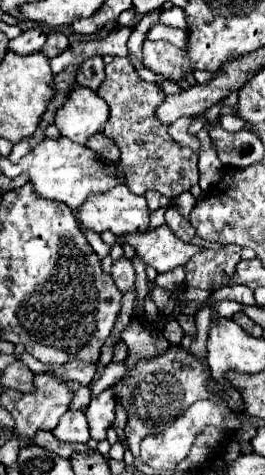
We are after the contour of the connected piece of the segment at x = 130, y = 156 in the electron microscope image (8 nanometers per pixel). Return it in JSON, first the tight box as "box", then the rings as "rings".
{"box":[97,56,199,198],"rings":[[[115,56],[113,62],[105,66],[105,80],[101,82],[97,94],[111,108],[109,120],[101,132],[119,146],[123,176],[135,194],[143,196],[147,190],[155,188],[163,196],[175,198],[199,182],[197,154],[193,150],[181,150],[183,146],[169,136],[169,126],[155,116],[157,106],[165,100],[165,92],[157,84],[141,80],[127,58]]]}

